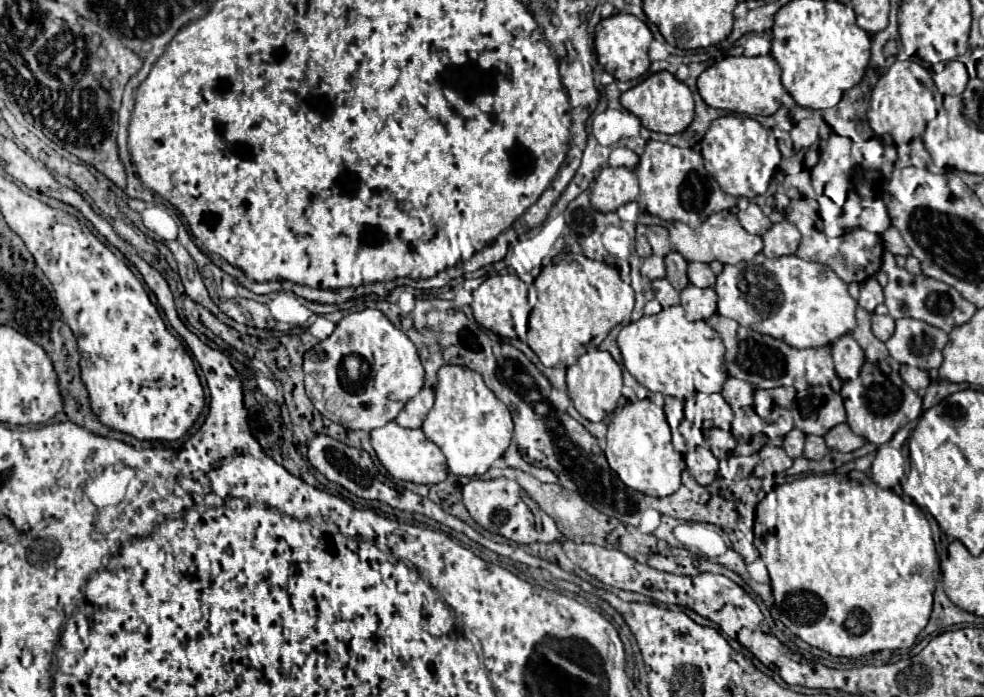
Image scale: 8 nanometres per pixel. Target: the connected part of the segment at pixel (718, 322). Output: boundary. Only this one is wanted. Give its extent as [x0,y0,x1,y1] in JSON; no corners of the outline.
[706,315,836,389]

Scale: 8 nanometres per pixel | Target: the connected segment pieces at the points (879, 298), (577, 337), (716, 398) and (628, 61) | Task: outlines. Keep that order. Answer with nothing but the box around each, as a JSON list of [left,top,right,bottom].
[[858,277,884,313],[528,253,635,367],[692,393,734,431],[594,13,652,81]]

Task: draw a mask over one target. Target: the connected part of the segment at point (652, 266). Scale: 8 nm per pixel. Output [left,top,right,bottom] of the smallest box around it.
[640,255,666,281]

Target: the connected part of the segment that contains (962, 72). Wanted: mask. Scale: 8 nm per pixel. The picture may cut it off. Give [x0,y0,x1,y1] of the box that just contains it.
[934,61,968,95]

